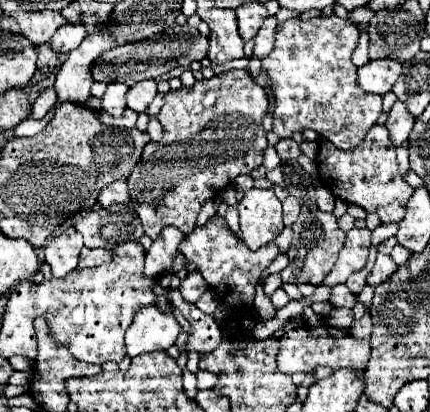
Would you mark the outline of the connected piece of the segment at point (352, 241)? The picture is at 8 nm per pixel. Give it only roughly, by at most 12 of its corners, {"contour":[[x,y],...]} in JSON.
{"contour":[[349,230],[325,286],[345,284],[365,266],[371,232]]}

